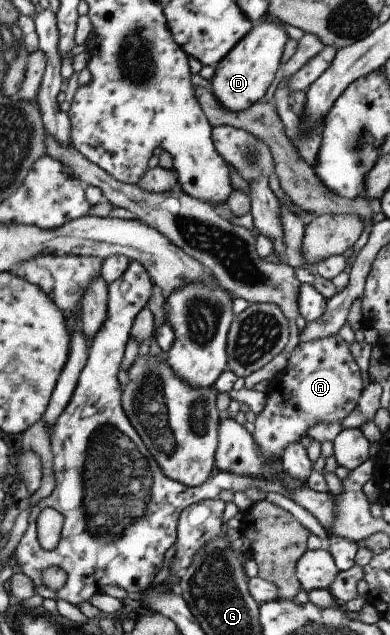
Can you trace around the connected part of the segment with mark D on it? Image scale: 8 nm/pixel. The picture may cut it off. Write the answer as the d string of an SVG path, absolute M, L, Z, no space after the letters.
M264 20L256 23L250 36L246 36L242 42L218 65L218 72L211 81L214 94L220 98L220 102L232 110L232 112L246 112L249 108L255 107L272 88L276 82L276 72L280 72L284 62L284 52L290 42L290 34L286 26L280 20Z

